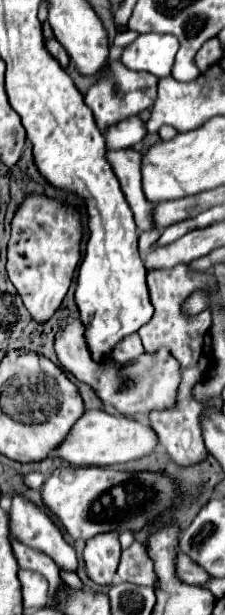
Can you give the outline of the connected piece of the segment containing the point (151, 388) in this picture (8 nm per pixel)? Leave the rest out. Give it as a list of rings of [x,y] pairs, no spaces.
[[[68,317],[62,323],[62,329],[56,333],[56,355],[60,365],[70,371],[78,381],[90,385],[96,395],[102,399],[102,403],[112,405],[116,411],[120,411],[126,417],[146,415],[152,411],[164,411],[174,409],[178,403],[178,385],[180,385],[180,365],[170,355],[168,349],[158,349],[156,353],[142,353],[134,361],[128,361],[126,365],[120,365],[112,359],[106,361],[94,361],[86,343],[84,335],[86,327],[80,319]]]

